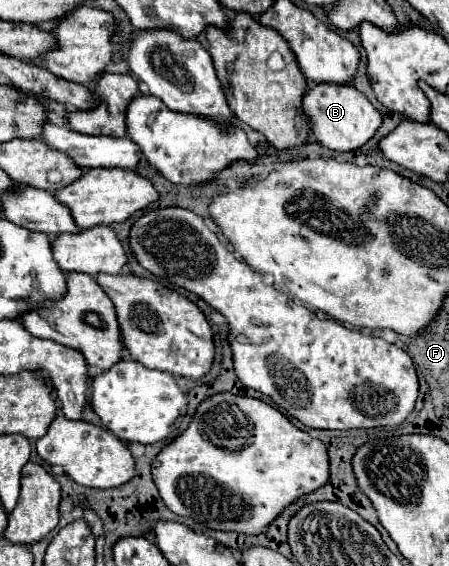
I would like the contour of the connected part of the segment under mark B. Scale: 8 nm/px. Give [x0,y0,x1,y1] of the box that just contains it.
[302,83,382,151]

